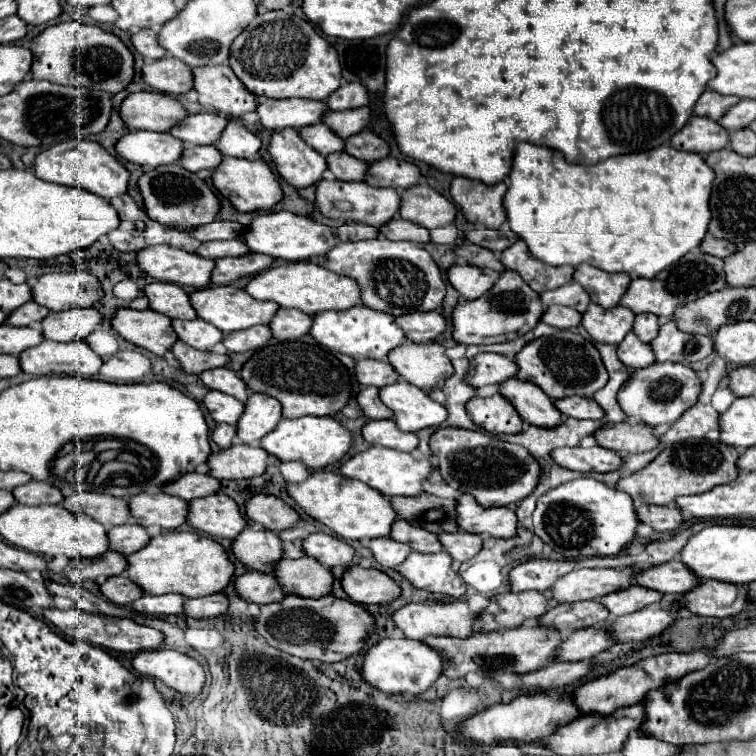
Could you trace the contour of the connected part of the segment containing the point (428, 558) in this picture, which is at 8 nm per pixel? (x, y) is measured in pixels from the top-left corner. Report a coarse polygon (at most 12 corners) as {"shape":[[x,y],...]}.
{"shape":[[411,552],[397,572],[419,590],[467,590],[451,556]]}

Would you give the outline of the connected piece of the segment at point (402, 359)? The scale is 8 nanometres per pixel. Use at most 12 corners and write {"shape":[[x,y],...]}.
{"shape":[[405,340],[387,360],[423,390],[453,374],[445,348]]}

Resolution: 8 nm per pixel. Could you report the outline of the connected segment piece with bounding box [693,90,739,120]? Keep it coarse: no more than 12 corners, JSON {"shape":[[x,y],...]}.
{"shape":[[705,90],[693,114],[719,120],[725,108],[737,104],[733,96]]}

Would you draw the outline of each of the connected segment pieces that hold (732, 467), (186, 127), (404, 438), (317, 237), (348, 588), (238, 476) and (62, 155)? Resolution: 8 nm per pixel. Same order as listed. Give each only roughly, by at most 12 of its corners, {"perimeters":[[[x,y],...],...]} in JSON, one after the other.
{"perimeters":[[[677,442],[615,488],[671,506],[737,478],[737,450]],[[201,112],[169,134],[187,144],[213,144],[227,120]],[[371,420],[361,436],[371,446],[413,452],[419,444],[393,420]],[[291,212],[257,214],[249,252],[301,262],[325,256],[331,228]],[[361,566],[343,572],[341,588],[355,604],[389,604],[401,588]],[[245,444],[209,456],[209,476],[243,480],[265,472],[267,452]],[[97,142],[43,150],[35,176],[105,200],[125,194],[129,172]]]}

